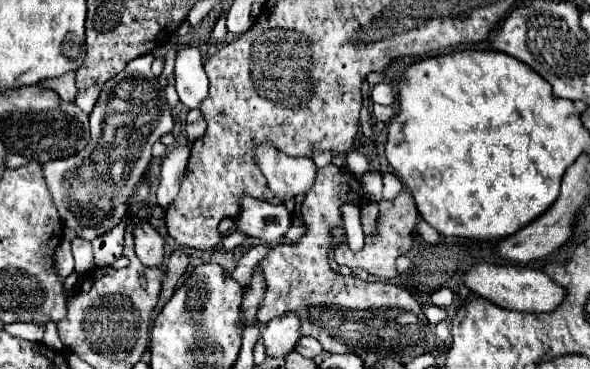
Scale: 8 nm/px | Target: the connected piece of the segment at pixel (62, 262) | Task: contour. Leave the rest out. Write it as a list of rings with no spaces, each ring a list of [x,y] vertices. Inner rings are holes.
[[[60,242],[58,250],[56,250],[56,268],[60,268],[58,274],[68,276],[74,272],[74,258],[72,258],[72,252],[70,252],[70,242]]]

